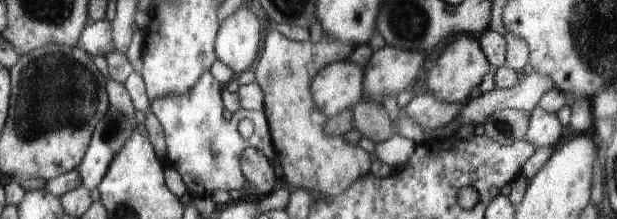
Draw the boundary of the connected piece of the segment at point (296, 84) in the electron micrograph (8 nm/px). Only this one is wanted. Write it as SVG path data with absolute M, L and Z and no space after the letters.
M271 30L263 43L262 57L255 66L256 82L264 93L264 113L267 121L270 122L271 133L273 134L275 151L283 167L286 180L299 189L310 192L321 191L327 196L338 196L346 192L361 176L371 174L371 165L375 165L375 157L363 145L347 145L341 136L333 137L326 132L328 117L317 107L312 93L314 77L330 64L331 61L339 59L335 57L333 49L343 49L346 60L353 52L353 47L349 44L335 41L326 34L318 43L298 42L286 38L277 30Z

